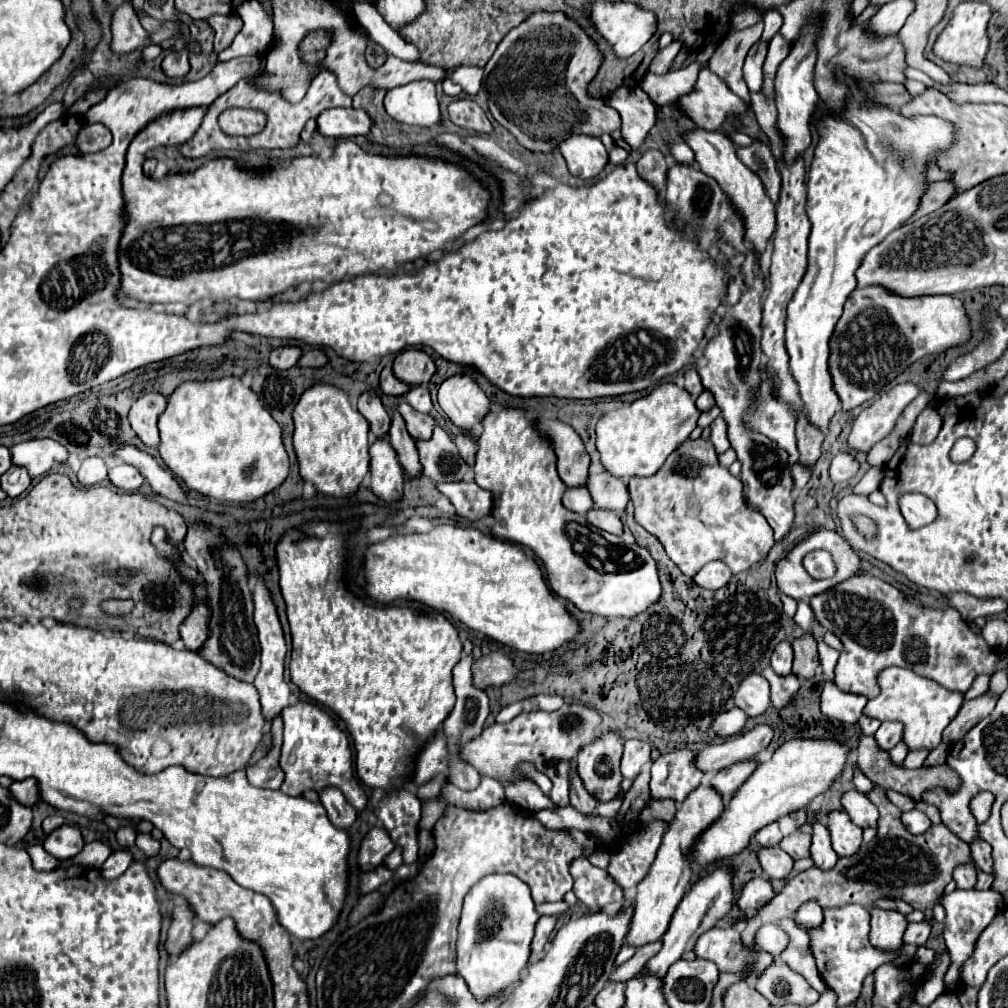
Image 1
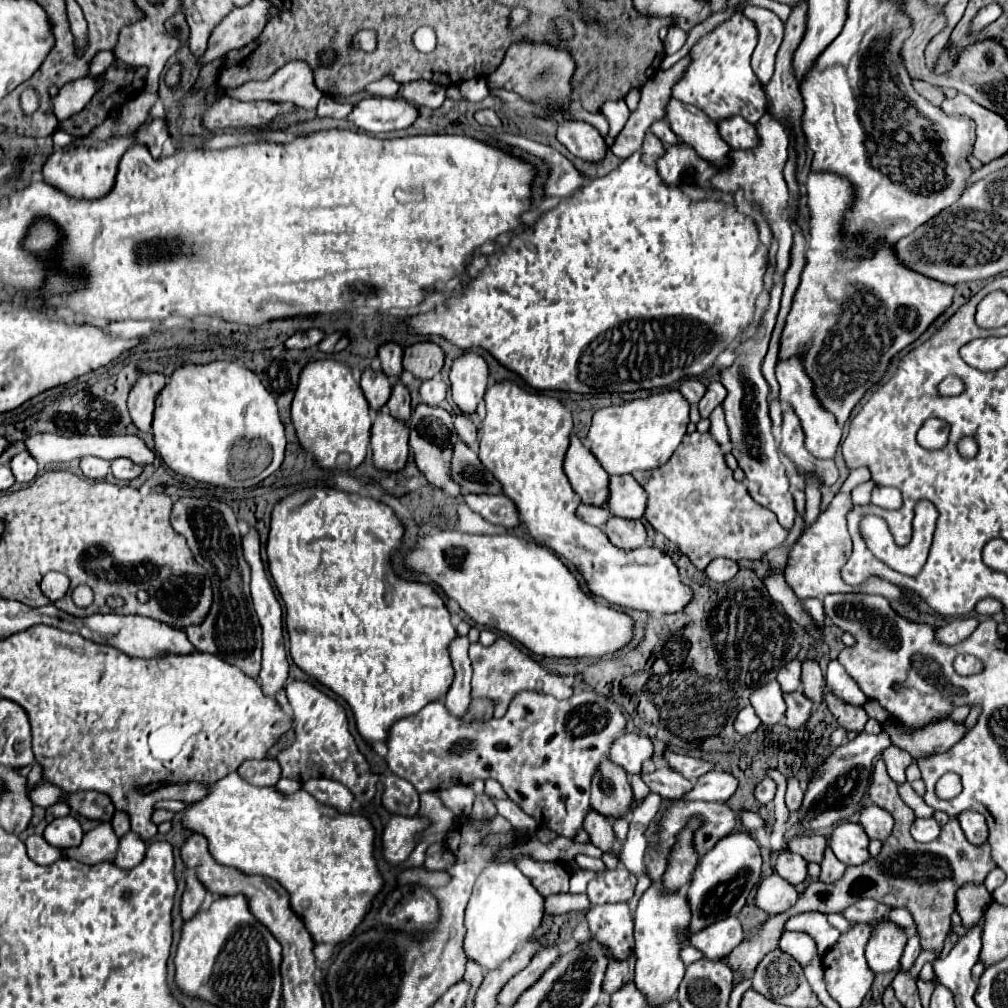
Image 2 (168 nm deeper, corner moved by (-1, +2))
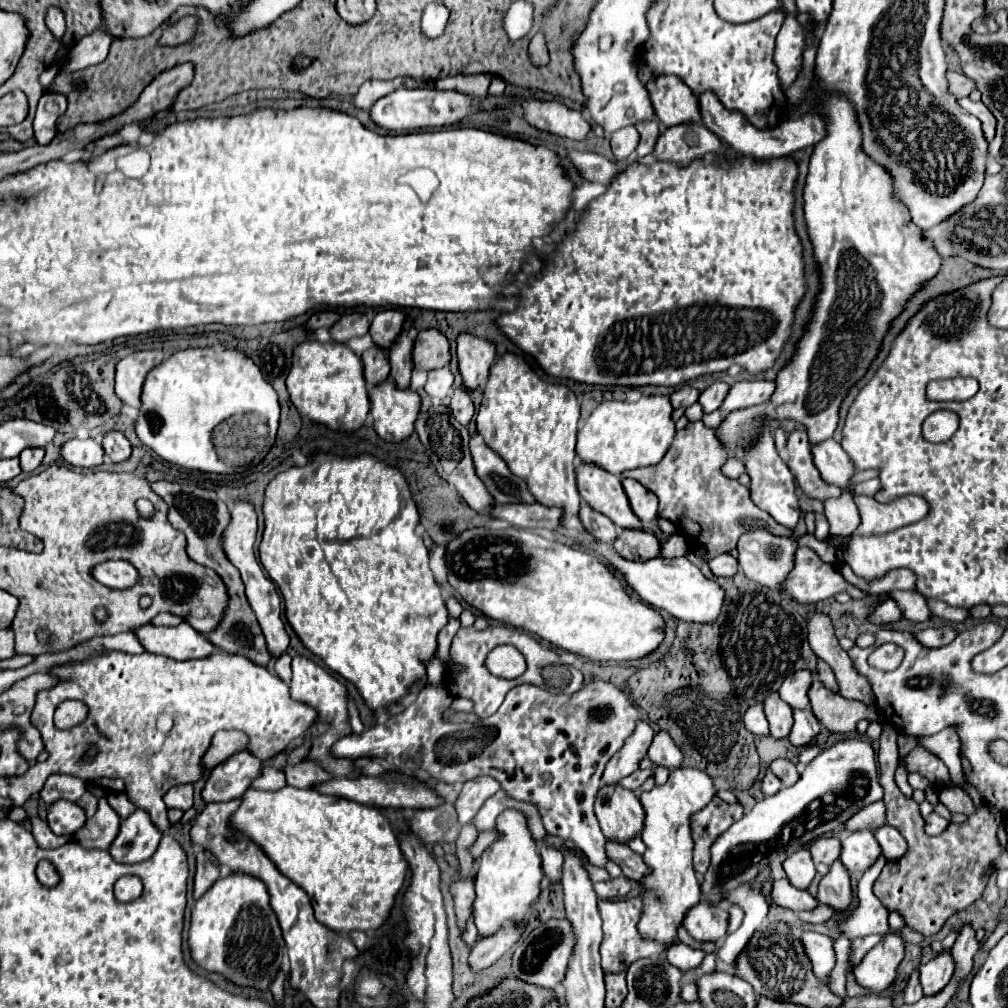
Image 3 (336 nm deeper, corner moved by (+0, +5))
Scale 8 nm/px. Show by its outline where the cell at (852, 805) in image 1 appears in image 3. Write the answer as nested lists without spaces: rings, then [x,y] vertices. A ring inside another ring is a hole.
[[[882,826],[874,832],[880,848],[882,848],[882,856],[886,860],[900,860],[906,854],[906,840],[900,836],[900,832],[892,826]]]

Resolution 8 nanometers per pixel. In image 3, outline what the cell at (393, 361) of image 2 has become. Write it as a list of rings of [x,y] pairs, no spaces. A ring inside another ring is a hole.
[[[380,310],[370,326],[370,336],[374,344],[382,348],[390,348],[390,344],[396,340],[398,332],[402,330],[404,324],[404,312],[400,310]]]

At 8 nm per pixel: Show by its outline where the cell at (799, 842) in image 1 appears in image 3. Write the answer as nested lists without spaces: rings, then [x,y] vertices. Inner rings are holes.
[[[818,838],[810,844],[810,852],[812,852],[812,860],[814,862],[822,862],[822,864],[834,864],[838,858],[840,858],[840,852],[842,852],[842,842],[840,838]]]

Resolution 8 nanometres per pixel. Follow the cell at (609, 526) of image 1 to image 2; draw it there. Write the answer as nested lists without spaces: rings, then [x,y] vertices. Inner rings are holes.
[[[611,517],[611,519],[607,519],[603,531],[611,539],[611,543],[617,545],[619,549],[637,549],[647,539],[645,527],[639,519],[629,521],[629,519]]]

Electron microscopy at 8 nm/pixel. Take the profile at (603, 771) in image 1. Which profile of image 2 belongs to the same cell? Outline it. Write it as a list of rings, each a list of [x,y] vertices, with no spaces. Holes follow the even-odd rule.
[[[603,759],[591,781],[591,807],[605,817],[621,817],[629,811],[631,801],[633,793],[627,773],[623,767],[615,767],[609,759]]]

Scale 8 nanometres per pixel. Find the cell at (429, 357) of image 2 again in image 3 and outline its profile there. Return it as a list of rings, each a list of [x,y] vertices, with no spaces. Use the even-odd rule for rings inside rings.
[[[436,328],[420,330],[416,336],[412,360],[414,360],[414,368],[418,368],[418,370],[436,370],[436,368],[442,368],[444,364],[448,364],[450,362],[450,344],[448,344],[446,336]]]

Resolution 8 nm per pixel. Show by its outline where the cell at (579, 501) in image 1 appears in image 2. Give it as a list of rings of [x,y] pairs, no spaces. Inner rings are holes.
[[[581,503],[581,505],[577,507],[577,517],[583,519],[585,523],[589,523],[589,525],[603,527],[603,523],[607,521],[607,517],[611,517],[611,513],[609,513],[605,507],[595,507],[595,505],[585,505],[585,503]]]

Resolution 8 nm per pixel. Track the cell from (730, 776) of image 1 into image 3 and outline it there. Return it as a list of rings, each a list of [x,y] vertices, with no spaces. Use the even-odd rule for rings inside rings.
[[[674,768],[662,786],[654,786],[648,792],[640,794],[640,802],[646,812],[642,840],[646,844],[646,854],[642,856],[646,864],[650,864],[652,874],[644,878],[644,912],[638,924],[640,932],[646,938],[658,942],[676,942],[676,928],[682,924],[682,916],[688,908],[700,902],[700,882],[694,874],[692,864],[692,830],[690,830],[690,816],[702,810],[712,796],[716,794],[716,786],[712,778],[698,770],[698,768]]]

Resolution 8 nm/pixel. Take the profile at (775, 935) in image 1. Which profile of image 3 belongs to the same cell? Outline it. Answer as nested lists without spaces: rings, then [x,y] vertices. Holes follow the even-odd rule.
[[[804,932],[800,936],[800,940],[804,942],[804,948],[806,948],[806,954],[808,958],[812,960],[812,966],[814,966],[814,974],[824,982],[828,984],[830,980],[830,972],[836,964],[836,954],[832,950],[832,938],[826,936],[826,934],[818,934],[818,932]]]

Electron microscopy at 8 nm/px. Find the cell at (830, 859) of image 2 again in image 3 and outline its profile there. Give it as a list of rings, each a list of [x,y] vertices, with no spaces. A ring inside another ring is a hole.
[[[836,860],[830,866],[830,872],[822,878],[816,898],[822,904],[832,906],[836,912],[846,912],[852,906],[850,874],[846,872],[846,868],[844,868],[844,864],[840,860]]]

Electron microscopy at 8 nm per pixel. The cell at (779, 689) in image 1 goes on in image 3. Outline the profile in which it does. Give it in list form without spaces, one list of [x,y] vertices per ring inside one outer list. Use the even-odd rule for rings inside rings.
[[[810,708],[794,712],[794,726],[790,732],[792,746],[802,748],[802,746],[812,744],[812,740],[818,736],[818,732],[820,732],[820,722],[816,720],[816,716],[812,714]]]

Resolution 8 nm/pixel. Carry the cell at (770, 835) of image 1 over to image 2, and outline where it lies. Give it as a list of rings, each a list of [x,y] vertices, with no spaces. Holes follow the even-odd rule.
[[[743,813],[741,819],[743,819],[743,827],[747,831],[757,831],[757,829],[765,829],[767,827],[767,821],[757,813]]]

